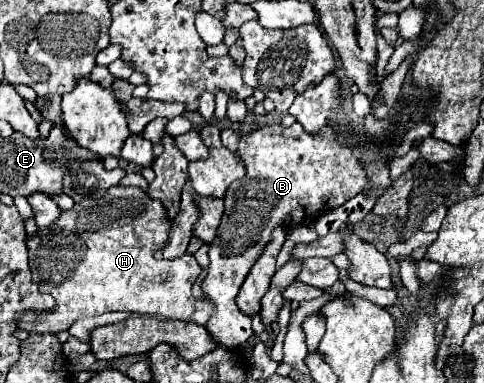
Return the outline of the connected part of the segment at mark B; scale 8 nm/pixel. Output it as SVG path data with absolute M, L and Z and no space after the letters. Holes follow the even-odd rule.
M293 123L291 127L267 125L243 135L237 151L239 159L247 167L247 175L241 181L235 181L225 195L225 213L217 239L211 243L209 251L209 273L201 283L203 293L217 305L217 313L205 327L225 349L237 349L253 335L251 317L239 309L235 297L249 269L271 239L273 229L277 225L291 229L303 221L303 215L307 215L307 223L315 223L321 213L343 205L367 187L363 165L355 161L351 145L335 133L335 127L323 127L319 133L307 133L299 123ZM241 225L245 225L245 231L239 229Z

